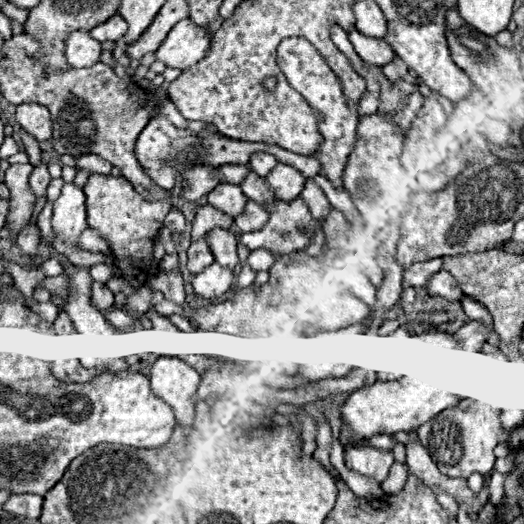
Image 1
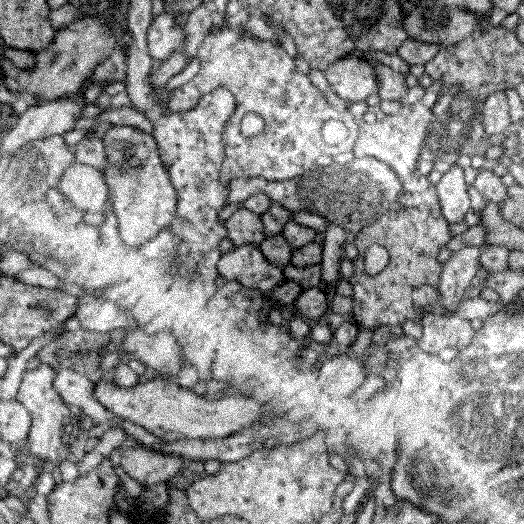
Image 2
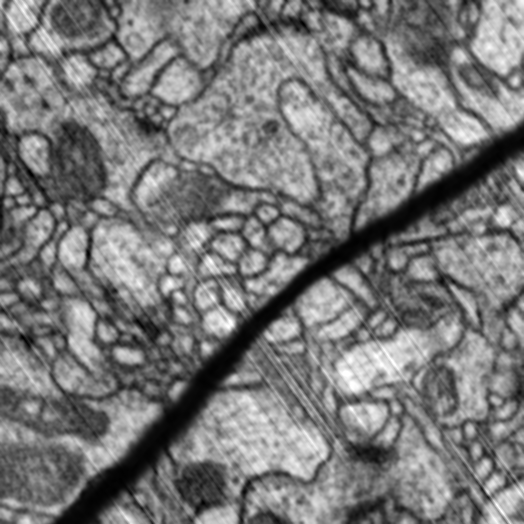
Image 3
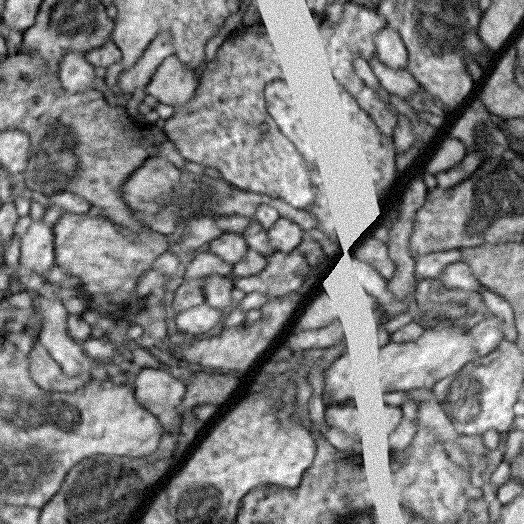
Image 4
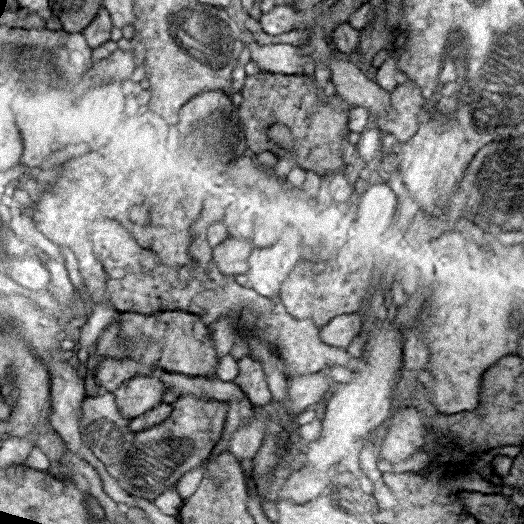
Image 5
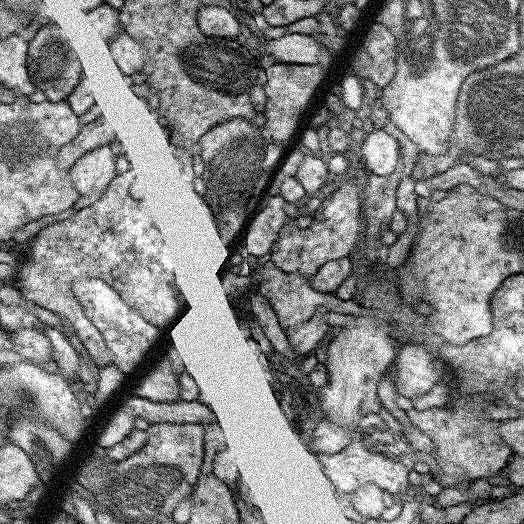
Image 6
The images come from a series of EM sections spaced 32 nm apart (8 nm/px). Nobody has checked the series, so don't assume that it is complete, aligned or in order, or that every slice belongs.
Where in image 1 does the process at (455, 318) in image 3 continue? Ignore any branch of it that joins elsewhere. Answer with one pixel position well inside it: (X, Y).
(473, 335)

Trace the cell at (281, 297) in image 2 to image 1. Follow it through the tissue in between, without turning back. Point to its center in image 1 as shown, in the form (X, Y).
(223, 244)

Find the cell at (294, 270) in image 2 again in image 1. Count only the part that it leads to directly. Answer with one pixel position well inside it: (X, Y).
(198, 255)

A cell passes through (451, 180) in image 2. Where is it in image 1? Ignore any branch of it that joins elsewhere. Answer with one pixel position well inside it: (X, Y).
(68, 217)

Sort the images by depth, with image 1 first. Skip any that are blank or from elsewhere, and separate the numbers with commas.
1, 4, 3, 6, 5, 2

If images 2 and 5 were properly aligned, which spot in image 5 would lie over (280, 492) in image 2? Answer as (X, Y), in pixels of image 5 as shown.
(474, 322)

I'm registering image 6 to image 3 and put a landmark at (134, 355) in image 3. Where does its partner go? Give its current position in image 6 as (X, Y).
(350, 97)

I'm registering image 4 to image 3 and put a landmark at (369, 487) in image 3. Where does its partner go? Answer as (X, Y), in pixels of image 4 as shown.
(355, 491)

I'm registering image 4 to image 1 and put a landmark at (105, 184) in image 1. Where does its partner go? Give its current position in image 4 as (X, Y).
(78, 225)

